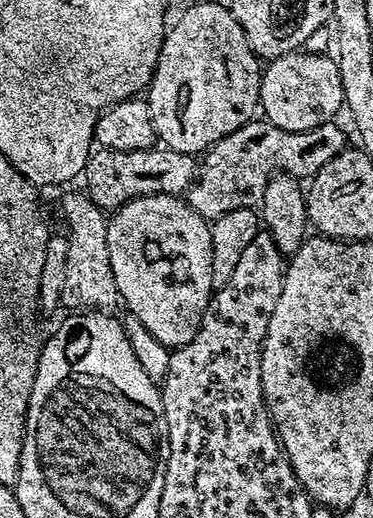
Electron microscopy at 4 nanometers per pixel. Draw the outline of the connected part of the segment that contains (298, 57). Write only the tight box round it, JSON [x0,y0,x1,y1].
[258,49,343,131]

